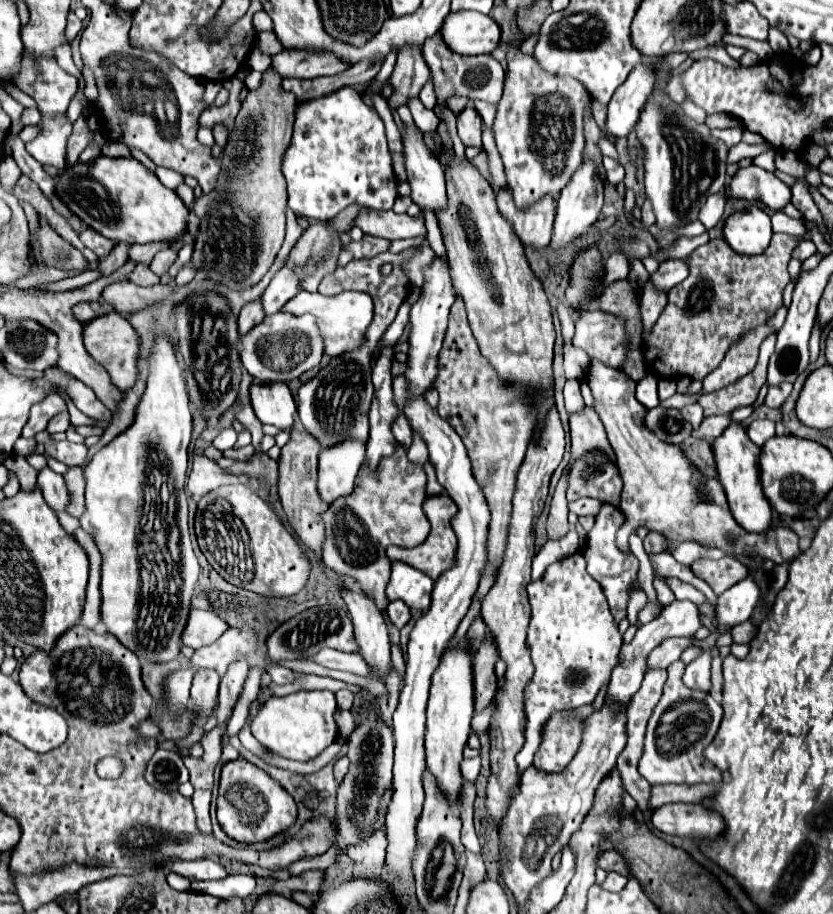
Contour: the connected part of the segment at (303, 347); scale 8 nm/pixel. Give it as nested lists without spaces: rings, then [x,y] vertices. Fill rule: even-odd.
[[[277,312],[273,316],[265,316],[261,324],[257,324],[249,334],[241,340],[241,362],[247,372],[263,382],[291,382],[299,378],[303,372],[317,368],[323,360],[325,344],[321,334],[317,332],[317,320],[313,316],[289,316],[285,312]]]

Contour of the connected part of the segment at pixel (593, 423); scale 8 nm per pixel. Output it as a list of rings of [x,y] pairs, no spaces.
[[[585,408],[585,412],[581,412],[581,414],[571,414],[569,422],[571,422],[573,450],[571,450],[571,460],[569,460],[567,468],[573,468],[573,460],[579,460],[581,456],[585,456],[589,452],[601,452],[609,460],[615,460],[613,448],[607,440],[607,432],[595,410]]]

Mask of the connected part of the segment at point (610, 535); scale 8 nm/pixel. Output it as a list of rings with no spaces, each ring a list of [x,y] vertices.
[[[603,504],[601,506],[601,512],[597,514],[595,518],[595,526],[593,530],[587,534],[587,544],[583,548],[583,556],[587,560],[587,572],[601,584],[605,596],[607,596],[607,602],[609,602],[609,608],[611,608],[611,614],[615,618],[615,622],[619,624],[621,620],[627,618],[627,602],[629,602],[629,592],[633,588],[641,588],[639,584],[639,578],[637,578],[637,572],[639,572],[639,560],[631,554],[631,552],[621,552],[617,548],[617,542],[615,542],[615,534],[617,530],[625,524],[625,516],[619,508],[611,506],[611,504]]]

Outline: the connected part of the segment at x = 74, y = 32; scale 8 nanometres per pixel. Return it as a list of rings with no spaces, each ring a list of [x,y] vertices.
[[[69,12],[67,16],[67,26],[65,29],[65,36],[67,36],[67,40],[72,42],[82,29],[82,21],[75,14],[73,14],[73,12]]]

